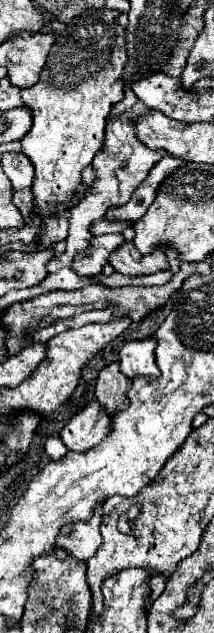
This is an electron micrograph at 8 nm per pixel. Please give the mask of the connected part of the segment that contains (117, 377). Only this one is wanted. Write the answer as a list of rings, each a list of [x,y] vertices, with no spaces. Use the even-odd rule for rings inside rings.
[[[111,363],[99,371],[95,399],[105,407],[107,413],[113,413],[113,409],[121,409],[127,405],[125,393],[129,391],[129,385],[131,379],[119,371],[117,363]]]

